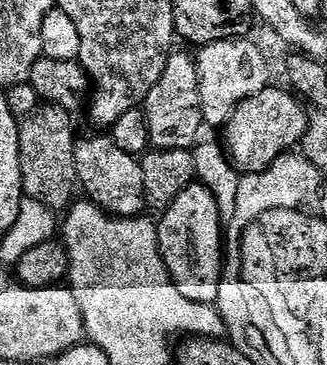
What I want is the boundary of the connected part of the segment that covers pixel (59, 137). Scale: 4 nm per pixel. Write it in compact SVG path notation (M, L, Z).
M56 104L43 105L36 115L20 127L20 165L25 195L51 208L64 212L75 201L74 192L80 182L78 150L74 142L73 115Z

